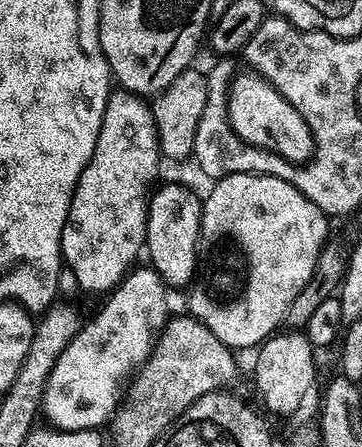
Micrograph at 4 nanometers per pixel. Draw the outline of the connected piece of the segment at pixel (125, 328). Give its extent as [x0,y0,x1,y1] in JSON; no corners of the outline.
[42,265,169,431]

